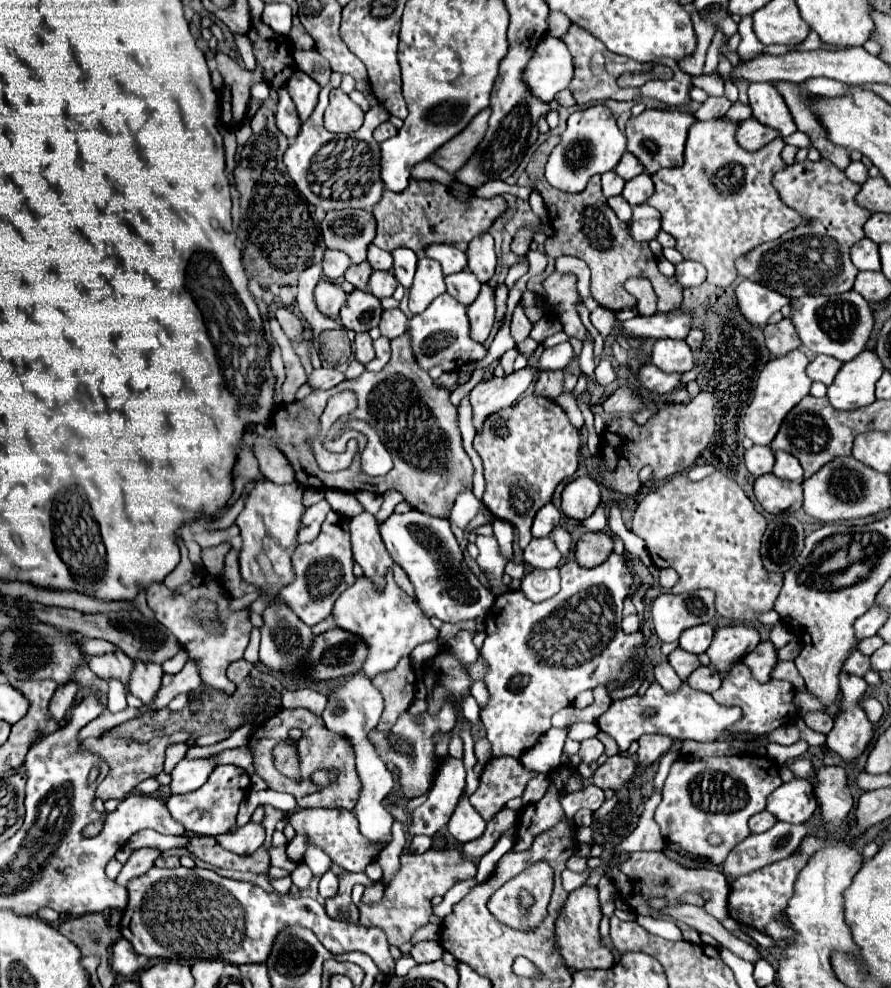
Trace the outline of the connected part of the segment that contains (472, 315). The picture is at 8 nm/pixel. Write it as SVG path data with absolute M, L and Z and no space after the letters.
M483 285L481 293L477 297L477 301L467 309L467 317L471 323L471 339L485 343L493 323L495 323L495 291L491 289L491 285Z

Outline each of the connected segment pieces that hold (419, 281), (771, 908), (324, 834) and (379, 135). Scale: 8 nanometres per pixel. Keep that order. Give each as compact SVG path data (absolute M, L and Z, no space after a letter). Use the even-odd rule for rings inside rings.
M425 255L419 257L417 273L413 279L413 285L409 289L409 309L413 315L423 313L435 297L445 293L445 275L441 271L441 265Z
M805 837L801 841L801 847L797 853L793 853L787 859L781 859L777 863L765 865L763 869L757 869L755 873L747 873L743 877L737 877L733 881L731 893L729 893L729 915L739 921L745 923L747 927L755 927L763 933L767 933L773 941L783 941L785 937L793 935L791 927L785 927L783 923L775 921L779 913L783 913L787 909L787 901L793 895L793 883L797 879L799 869L807 863L807 859L819 849L823 847L823 839L815 839L815 837Z
M299 809L289 817L289 823L295 827L297 835L295 839L287 845L287 855L293 861L303 861L303 853L307 849L307 843L317 845L323 849L335 865L347 871L365 871L369 863L377 859L377 855L391 843L393 837L387 837L383 845L371 845L361 833L357 825L357 817L353 811L341 811L341 809Z
M389 121L381 123L381 125L373 131L373 139L375 139L375 141L379 141L379 143L383 143L383 141L387 141L387 139L395 137L395 135L397 135L397 129L395 129Z

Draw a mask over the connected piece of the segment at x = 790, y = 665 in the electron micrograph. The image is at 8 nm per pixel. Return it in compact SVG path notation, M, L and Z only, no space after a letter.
M779 661L771 673L771 679L781 679L781 681L789 681L793 683L795 689L803 689L805 681L799 675L799 671L795 669L795 661Z

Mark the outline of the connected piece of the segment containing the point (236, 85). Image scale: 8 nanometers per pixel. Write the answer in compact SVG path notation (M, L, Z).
M217 53L219 73L223 75L221 89L221 121L229 127L237 127L249 107L249 89L253 83L263 81L263 71L245 71L229 55Z

